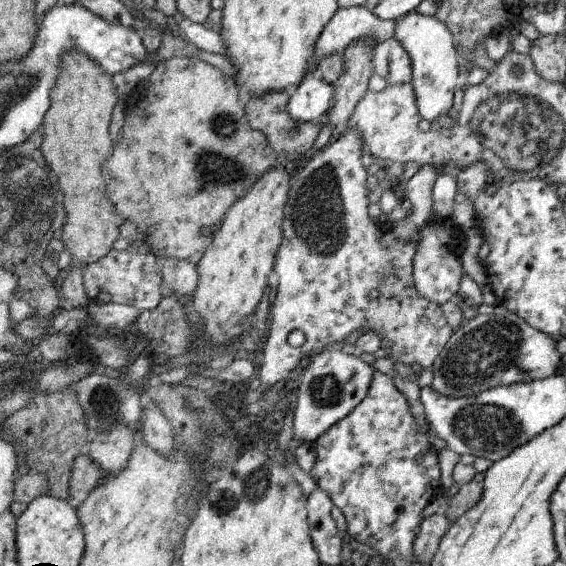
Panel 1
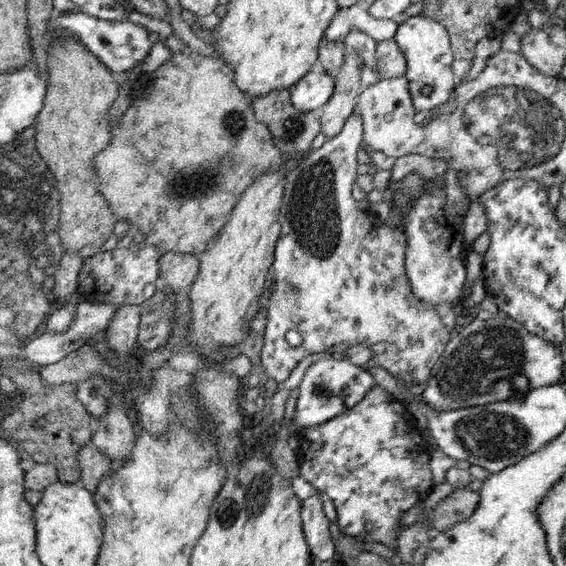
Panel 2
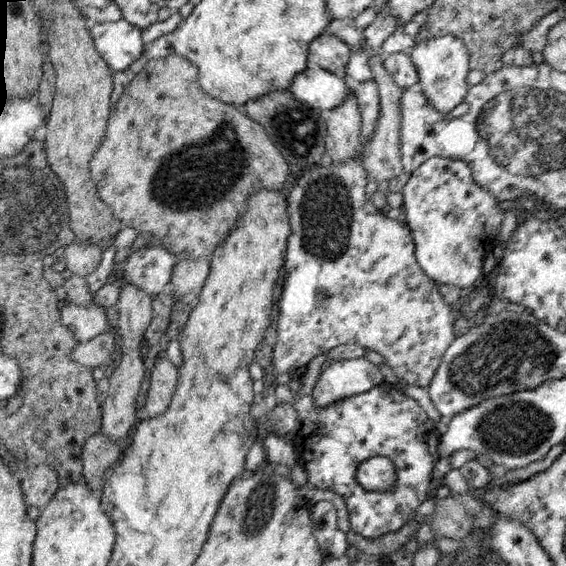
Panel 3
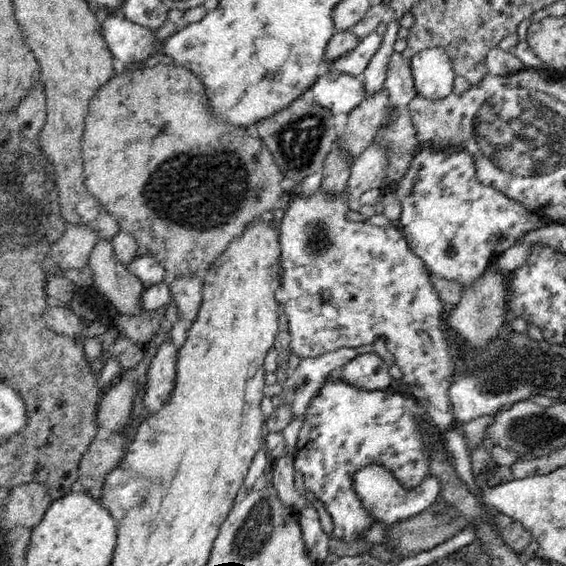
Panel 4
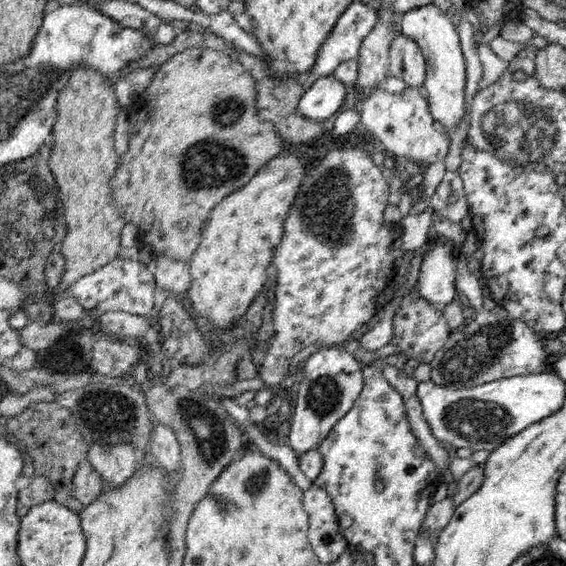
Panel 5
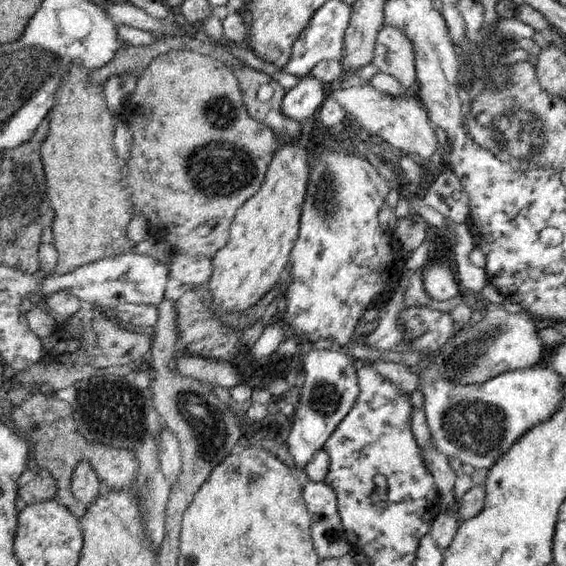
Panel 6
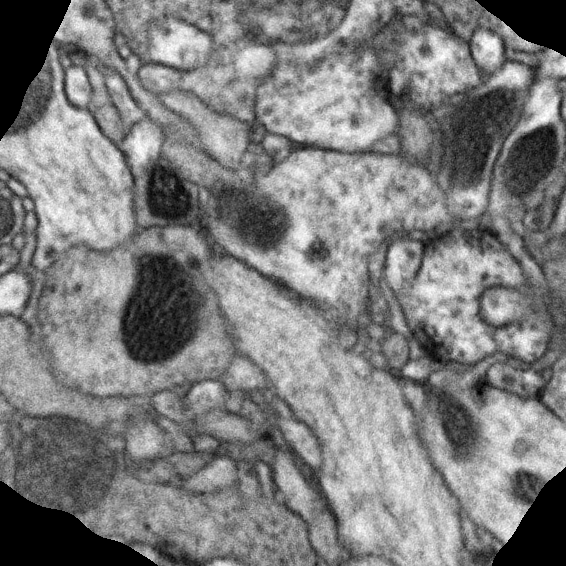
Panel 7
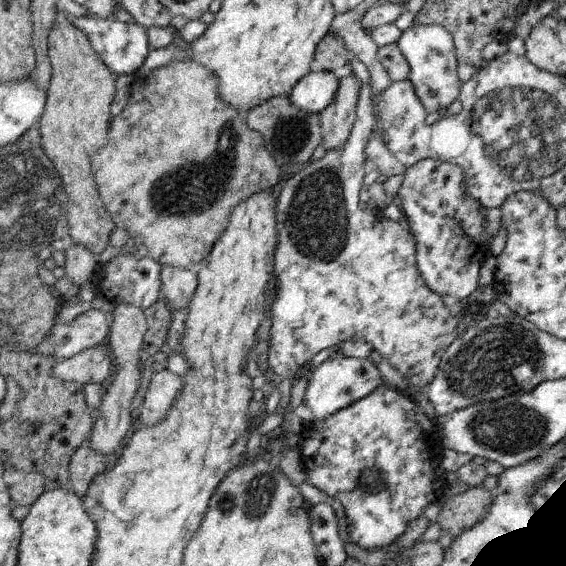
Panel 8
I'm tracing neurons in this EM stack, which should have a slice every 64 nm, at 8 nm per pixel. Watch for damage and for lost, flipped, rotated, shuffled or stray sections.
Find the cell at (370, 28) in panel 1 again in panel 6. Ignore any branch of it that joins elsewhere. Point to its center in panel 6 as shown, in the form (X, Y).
(323, 39)

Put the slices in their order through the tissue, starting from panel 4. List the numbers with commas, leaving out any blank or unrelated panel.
4, 7, 3, 8, 2, 1, 5, 6

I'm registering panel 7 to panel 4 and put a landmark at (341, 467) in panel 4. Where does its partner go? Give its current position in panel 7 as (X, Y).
(473, 324)

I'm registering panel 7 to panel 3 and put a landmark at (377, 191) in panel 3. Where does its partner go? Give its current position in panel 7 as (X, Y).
(251, 154)

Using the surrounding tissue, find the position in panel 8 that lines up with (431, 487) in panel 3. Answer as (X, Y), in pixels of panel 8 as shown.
(433, 491)

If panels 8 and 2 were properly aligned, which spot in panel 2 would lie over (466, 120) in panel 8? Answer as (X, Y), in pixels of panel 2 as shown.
(460, 116)

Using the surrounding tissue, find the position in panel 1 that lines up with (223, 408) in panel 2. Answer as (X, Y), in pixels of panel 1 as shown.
(225, 409)

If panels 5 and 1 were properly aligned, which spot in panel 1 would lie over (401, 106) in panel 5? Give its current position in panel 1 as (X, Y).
(390, 108)

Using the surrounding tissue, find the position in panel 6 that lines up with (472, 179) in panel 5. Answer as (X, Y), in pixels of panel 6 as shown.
(472, 182)

